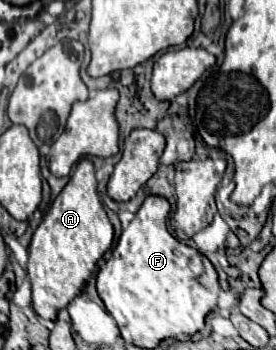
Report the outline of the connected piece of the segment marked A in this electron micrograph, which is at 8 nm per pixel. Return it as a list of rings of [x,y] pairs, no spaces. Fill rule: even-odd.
[[[82,159],[32,235],[26,271],[30,275],[32,307],[43,319],[55,321],[58,312],[82,293],[98,259],[112,245],[114,229],[100,203],[96,185],[92,161]]]

